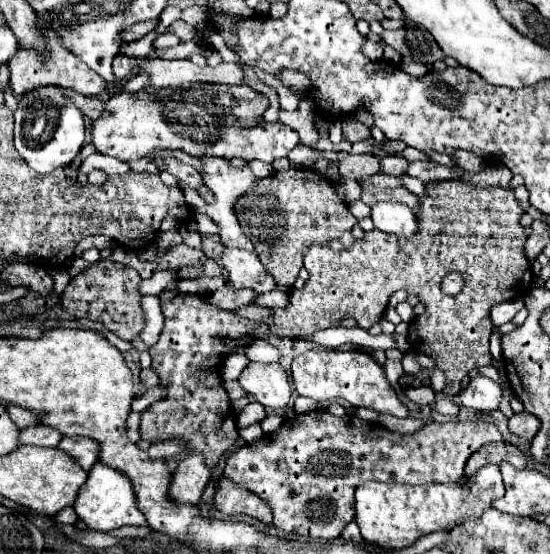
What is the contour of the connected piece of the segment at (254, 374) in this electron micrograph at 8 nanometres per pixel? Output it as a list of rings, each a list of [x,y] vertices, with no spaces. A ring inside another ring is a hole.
[[[249,363],[239,375],[239,383],[265,407],[283,409],[289,403],[291,387],[279,363]]]

